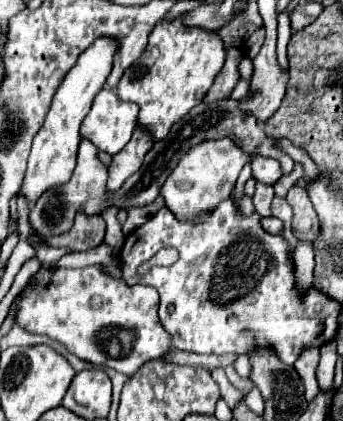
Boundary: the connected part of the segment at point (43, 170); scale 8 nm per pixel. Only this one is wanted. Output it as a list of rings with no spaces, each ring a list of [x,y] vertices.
[[[99,36],[85,52],[79,54],[77,64],[65,74],[63,82],[59,84],[59,90],[55,92],[53,102],[49,106],[47,118],[45,118],[41,130],[33,138],[25,180],[23,180],[23,186],[19,190],[23,196],[27,196],[31,206],[37,202],[37,198],[45,190],[61,186],[63,182],[67,182],[71,178],[75,162],[77,162],[77,148],[81,142],[79,126],[81,126],[83,118],[87,116],[87,112],[91,110],[95,94],[103,88],[117,52],[119,52],[119,40],[117,38]]]

